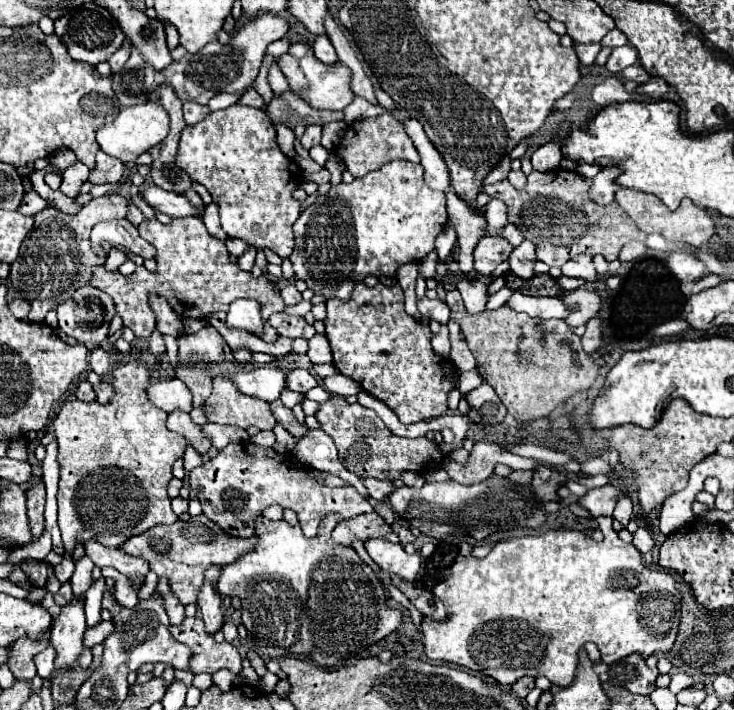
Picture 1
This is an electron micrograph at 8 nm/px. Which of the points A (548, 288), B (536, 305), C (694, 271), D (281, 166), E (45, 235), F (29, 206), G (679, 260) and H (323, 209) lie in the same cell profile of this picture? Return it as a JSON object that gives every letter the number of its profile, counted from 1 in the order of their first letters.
{"A":1,"B":2,"C":3,"D":4,"E":5,"F":6,"G":3,"H":7}

